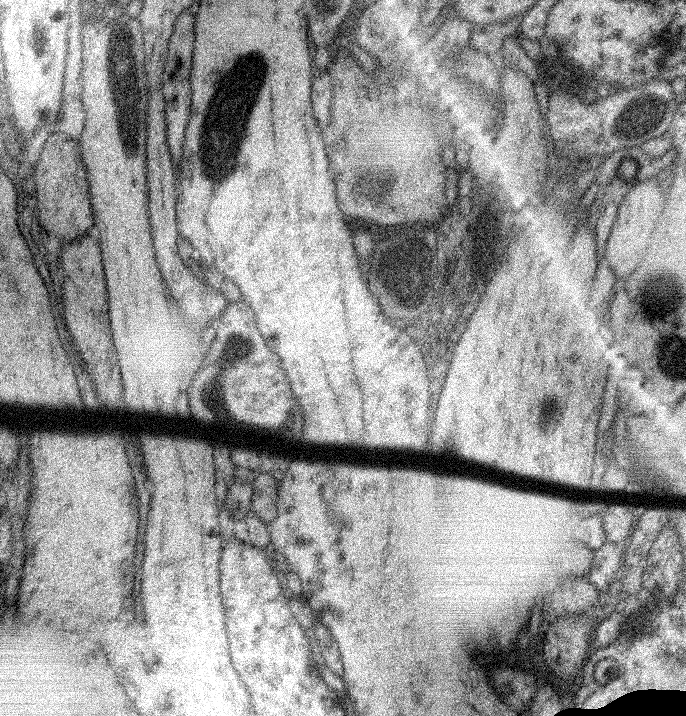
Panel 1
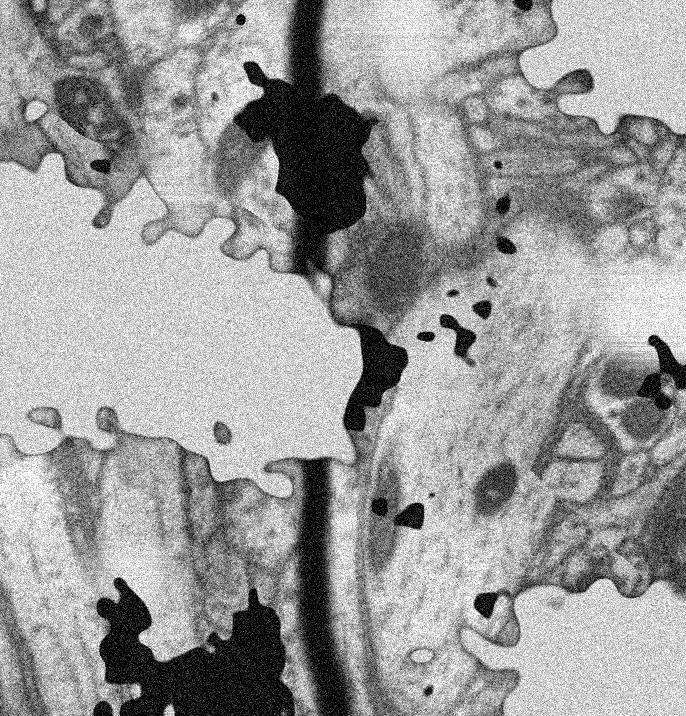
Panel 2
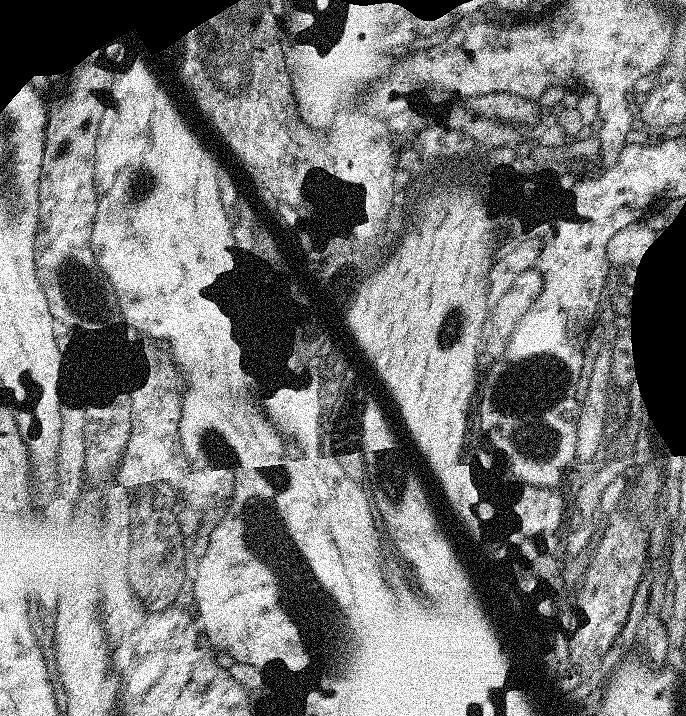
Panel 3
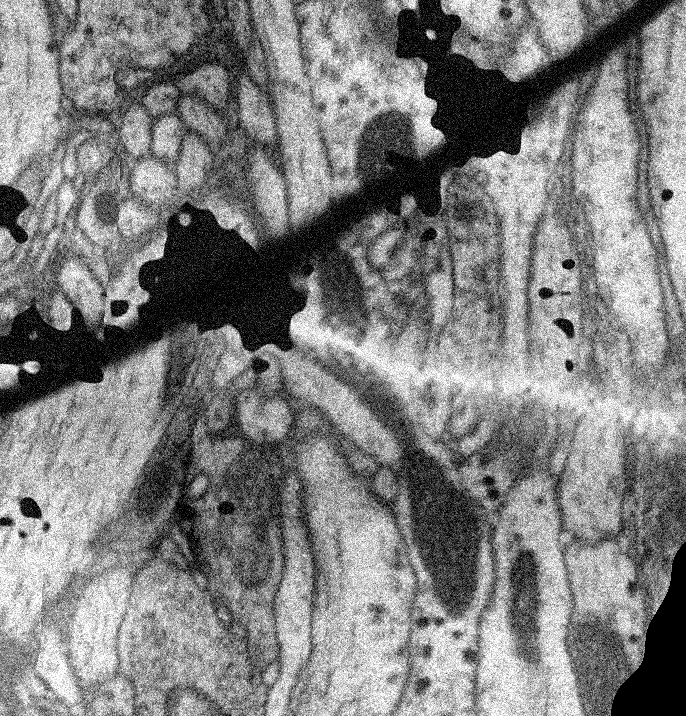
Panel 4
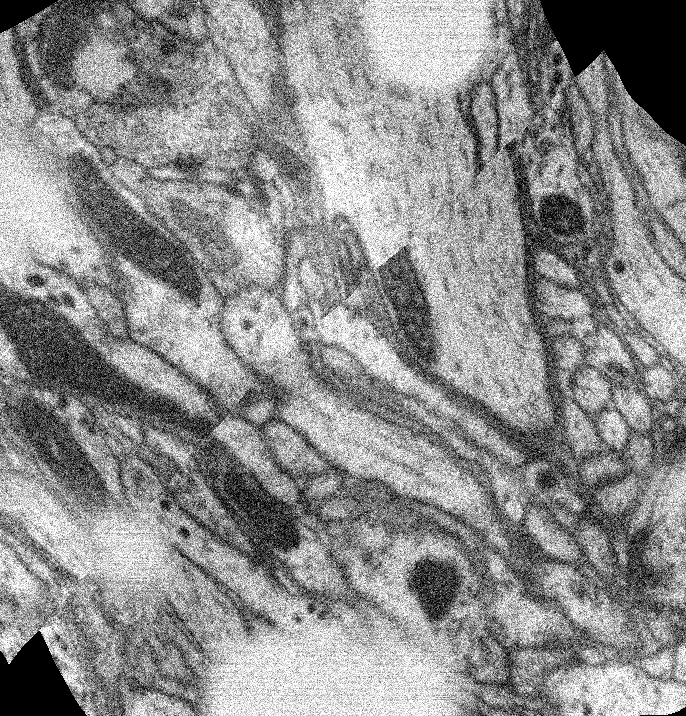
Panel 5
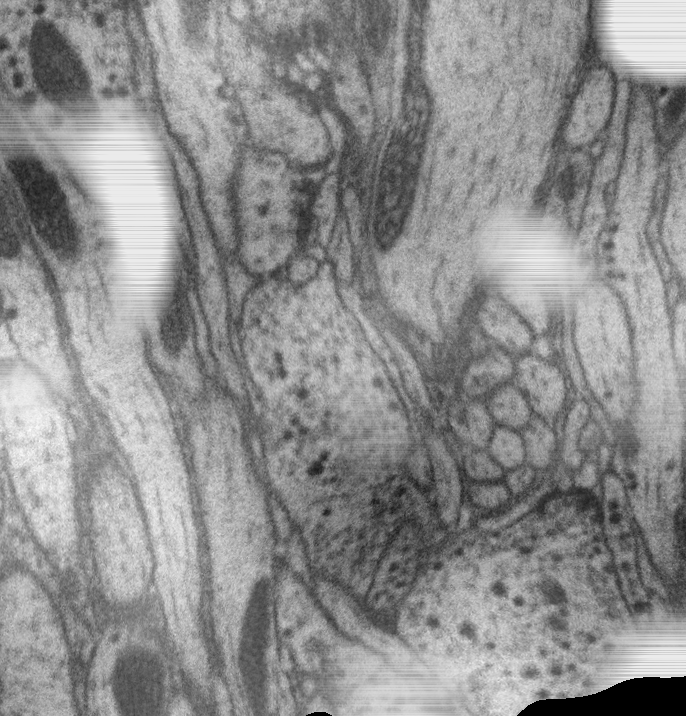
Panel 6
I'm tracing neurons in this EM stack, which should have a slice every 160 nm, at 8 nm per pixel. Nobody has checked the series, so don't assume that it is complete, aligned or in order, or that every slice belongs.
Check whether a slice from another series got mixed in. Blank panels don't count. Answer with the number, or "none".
none

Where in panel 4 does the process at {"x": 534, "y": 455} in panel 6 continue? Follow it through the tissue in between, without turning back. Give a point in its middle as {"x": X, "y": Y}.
{"x": 134, "y": 129}

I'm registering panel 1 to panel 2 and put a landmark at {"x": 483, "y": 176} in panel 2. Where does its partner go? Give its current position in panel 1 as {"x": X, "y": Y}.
{"x": 544, "y": 89}

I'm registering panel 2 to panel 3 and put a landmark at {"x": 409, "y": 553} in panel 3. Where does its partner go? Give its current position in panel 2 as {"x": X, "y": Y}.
{"x": 383, "y": 583}

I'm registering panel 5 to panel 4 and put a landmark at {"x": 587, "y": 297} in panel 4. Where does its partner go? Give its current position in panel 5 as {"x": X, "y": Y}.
{"x": 162, "y": 605}

